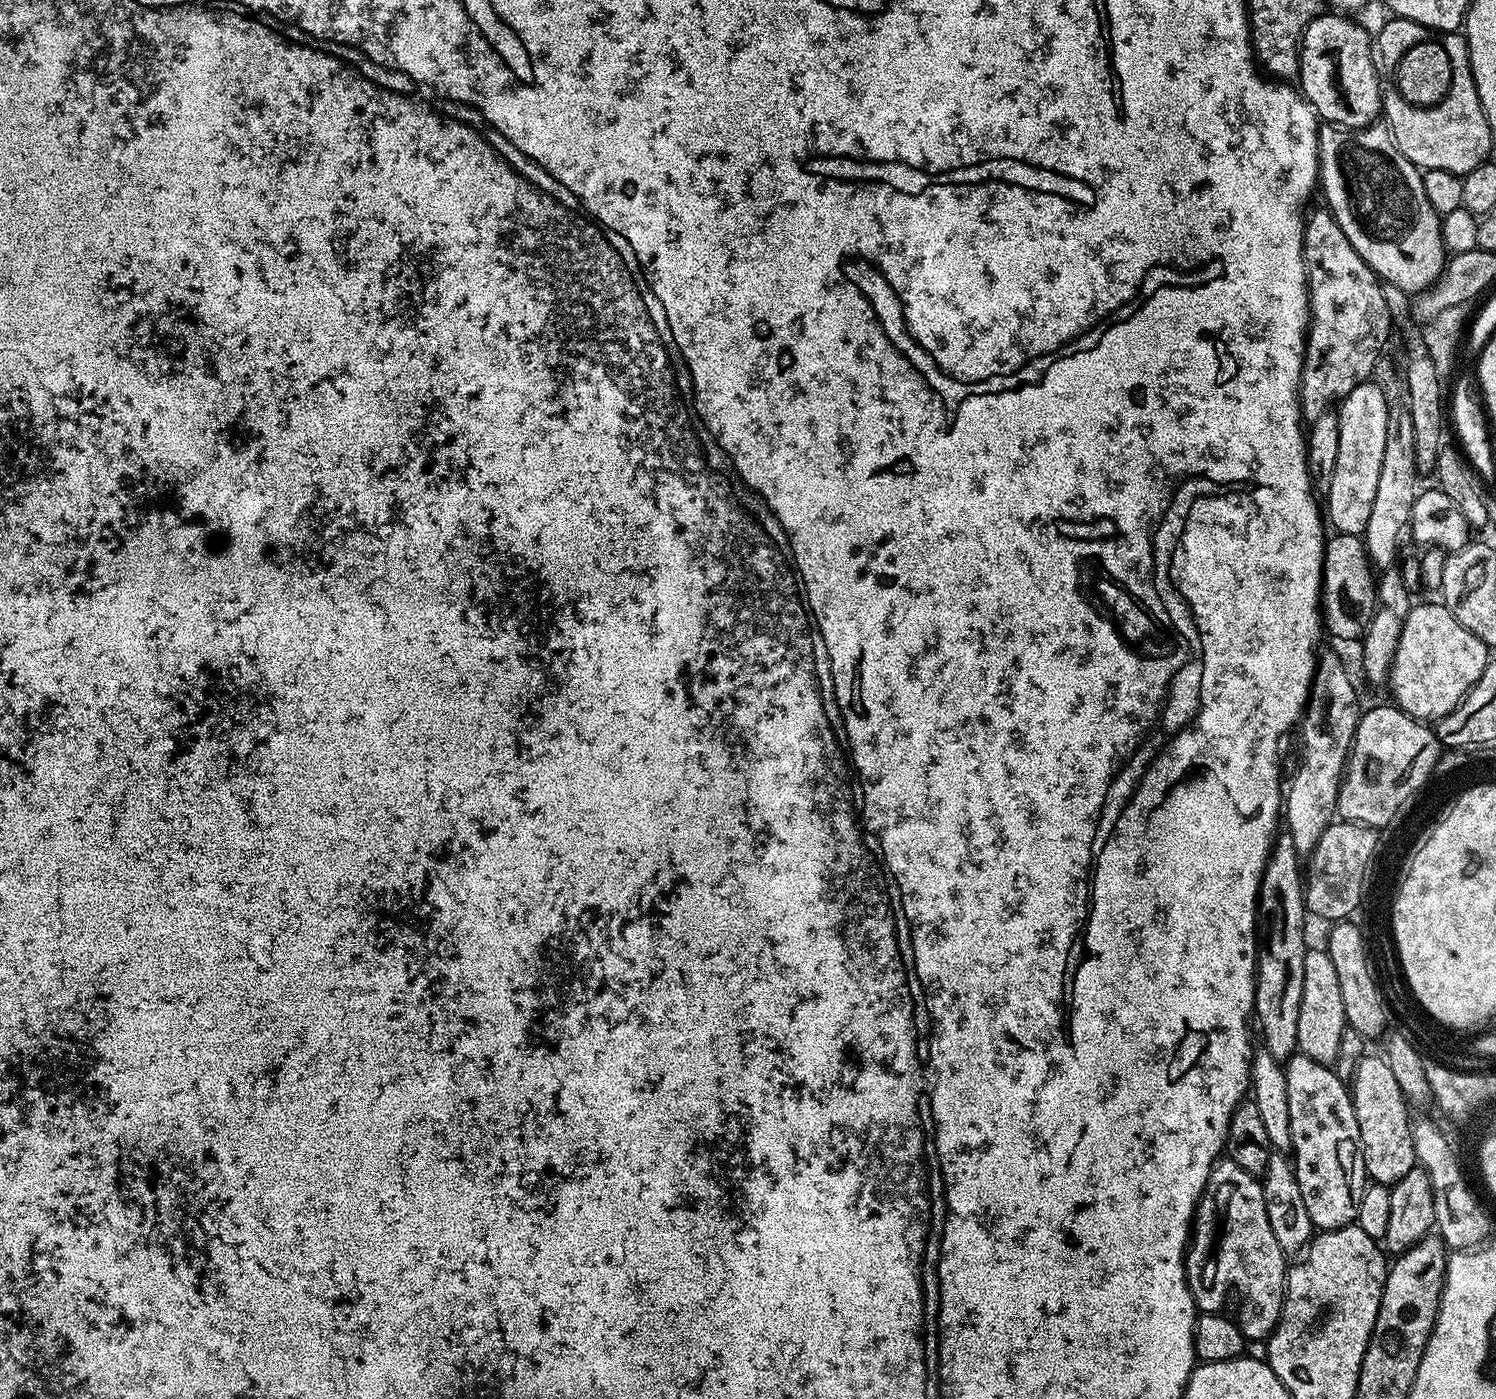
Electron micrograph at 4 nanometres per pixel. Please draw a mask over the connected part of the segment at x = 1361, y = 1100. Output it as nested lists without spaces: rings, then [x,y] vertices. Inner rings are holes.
[[[1365,1054],[1357,1064],[1357,1069],[1350,1079],[1350,1091],[1352,1094],[1352,1105],[1354,1114],[1358,1118],[1358,1134],[1360,1135],[1360,1149],[1364,1155],[1364,1170],[1369,1181],[1377,1184],[1393,1185],[1410,1170],[1417,1167],[1418,1161],[1414,1150],[1414,1138],[1412,1137],[1413,1117],[1408,1116],[1409,1101],[1405,1099],[1402,1090],[1399,1088],[1393,1071],[1390,1070],[1387,1060],[1383,1055],[1372,1056]]]

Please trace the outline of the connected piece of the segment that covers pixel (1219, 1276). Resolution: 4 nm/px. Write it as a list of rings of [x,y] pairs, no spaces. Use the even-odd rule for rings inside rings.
[[[1221,1158],[1210,1170],[1208,1184],[1200,1201],[1196,1203],[1196,1215],[1192,1221],[1190,1243],[1184,1262],[1184,1273],[1188,1275],[1188,1289],[1197,1309],[1204,1314],[1222,1314],[1238,1326],[1245,1341],[1267,1341],[1276,1329],[1282,1314],[1284,1287],[1288,1281],[1289,1261],[1270,1230],[1270,1218],[1266,1218],[1266,1198],[1263,1183],[1251,1176],[1233,1160]]]

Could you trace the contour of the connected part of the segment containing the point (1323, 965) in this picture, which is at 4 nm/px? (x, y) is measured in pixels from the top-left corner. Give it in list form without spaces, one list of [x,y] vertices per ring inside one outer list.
[[[1309,947],[1306,954],[1306,975],[1302,985],[1302,1011],[1298,1013],[1298,1050],[1301,1055],[1314,1058],[1319,1064],[1335,1065],[1339,1058],[1342,1032],[1348,1026],[1346,1006],[1342,1006],[1342,986],[1338,986],[1338,974],[1334,971],[1334,962],[1323,947]]]

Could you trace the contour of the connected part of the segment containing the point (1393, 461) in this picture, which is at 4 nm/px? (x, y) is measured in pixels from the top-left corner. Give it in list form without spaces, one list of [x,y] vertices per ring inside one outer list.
[[[1408,418],[1395,425],[1386,438],[1386,454],[1382,454],[1382,474],[1378,474],[1378,490],[1374,493],[1374,506],[1362,537],[1364,550],[1376,570],[1393,567],[1397,563],[1396,551],[1400,548],[1400,535],[1409,527],[1414,502],[1422,491],[1422,477],[1416,472],[1414,430]]]

